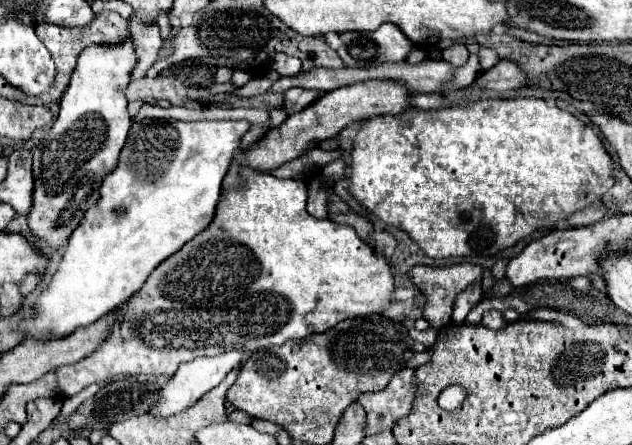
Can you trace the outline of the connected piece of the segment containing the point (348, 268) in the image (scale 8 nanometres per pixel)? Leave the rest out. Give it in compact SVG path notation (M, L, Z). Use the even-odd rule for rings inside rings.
M242 168L240 172L242 180L244 180L244 188L238 190L228 190L216 208L216 216L210 222L208 228L204 228L200 234L196 234L182 250L178 250L176 254L172 254L170 258L166 258L146 280L146 284L128 300L124 302L122 308L118 308L118 320L110 332L110 336L96 348L96 352L92 352L90 356L68 364L68 366L60 366L56 368L56 376L58 376L58 396L74 396L80 390L84 390L86 386L100 382L100 380L110 380L114 376L136 376L136 374L168 374L172 376L180 364L190 362L198 356L216 356L222 354L226 350L244 350L244 352L254 352L260 348L268 348L274 344L284 344L286 340L300 340L306 338L314 332L326 332L328 328L336 326L342 320L348 318L358 318L358 316L370 316L370 314L382 314L390 304L392 304L392 294L394 294L394 280L392 280L392 264L378 254L374 248L370 248L364 240L358 238L358 234L354 232L352 226L346 224L334 224L330 220L316 220L314 216L310 216L306 212L306 194L308 194L308 186L304 180L294 180L294 178L276 178L272 174L262 174L256 172L252 168Z

